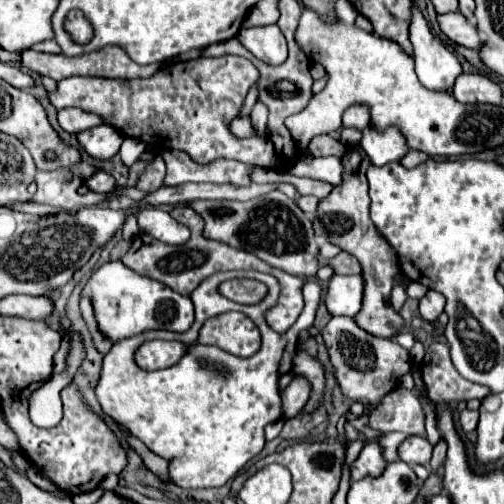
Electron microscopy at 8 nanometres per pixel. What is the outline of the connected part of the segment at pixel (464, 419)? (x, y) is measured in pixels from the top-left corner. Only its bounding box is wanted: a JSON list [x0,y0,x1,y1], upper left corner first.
[461,410,479,432]

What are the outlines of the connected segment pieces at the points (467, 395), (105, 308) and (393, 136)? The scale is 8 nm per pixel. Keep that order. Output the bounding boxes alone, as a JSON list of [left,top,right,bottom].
[[419,342,489,404],[83,260,193,342],[361,126,409,167]]

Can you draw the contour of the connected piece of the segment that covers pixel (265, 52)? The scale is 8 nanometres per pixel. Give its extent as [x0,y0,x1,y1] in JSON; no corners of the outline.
[237,24,287,64]

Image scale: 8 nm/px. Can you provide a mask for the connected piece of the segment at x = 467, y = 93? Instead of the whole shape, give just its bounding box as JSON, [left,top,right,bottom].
[451,74,501,104]

